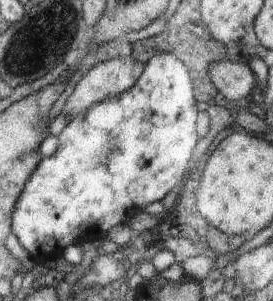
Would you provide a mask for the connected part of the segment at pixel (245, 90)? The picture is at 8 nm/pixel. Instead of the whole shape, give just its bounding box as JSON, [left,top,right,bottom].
[209,59,256,102]

